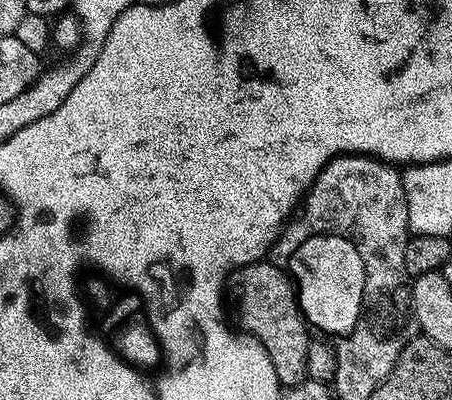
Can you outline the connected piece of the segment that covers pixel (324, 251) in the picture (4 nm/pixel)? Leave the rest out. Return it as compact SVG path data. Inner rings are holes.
M312 226L304 236L293 240L293 251L289 256L287 270L298 289L298 302L301 313L314 329L321 329L336 336L344 336L353 330L361 314L363 294L363 260L359 257L349 235L327 229L315 229Z

